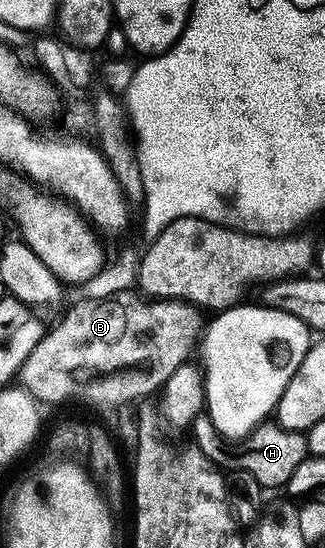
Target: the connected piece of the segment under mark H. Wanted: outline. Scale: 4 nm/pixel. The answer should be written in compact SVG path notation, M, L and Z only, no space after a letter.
M201 412L191 422L190 432L196 437L193 438L195 445L201 448L216 446L216 451L211 451L210 457L217 467L225 471L245 470L250 472L250 476L254 476L254 480L258 480L262 488L287 487L290 476L294 476L294 468L298 468L298 464L302 464L302 460L309 457L307 437L299 430L287 430L272 420L261 422L246 437L229 444L216 431L210 416L206 412Z

